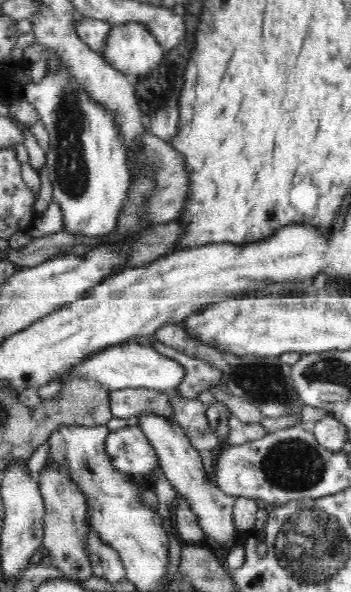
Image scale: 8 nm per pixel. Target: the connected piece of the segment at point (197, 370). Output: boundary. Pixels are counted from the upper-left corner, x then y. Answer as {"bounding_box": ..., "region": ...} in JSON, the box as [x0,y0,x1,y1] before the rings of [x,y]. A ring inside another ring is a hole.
{"bounding_box":[150,342,223,399],"region":[[[155,342],[150,345],[155,351],[183,365],[187,371],[184,380],[178,388],[182,398],[197,399],[201,392],[209,390],[211,386],[215,388],[215,386],[221,386],[223,384],[223,371],[214,367],[211,363],[190,357],[170,346],[165,346],[161,342]]]}

